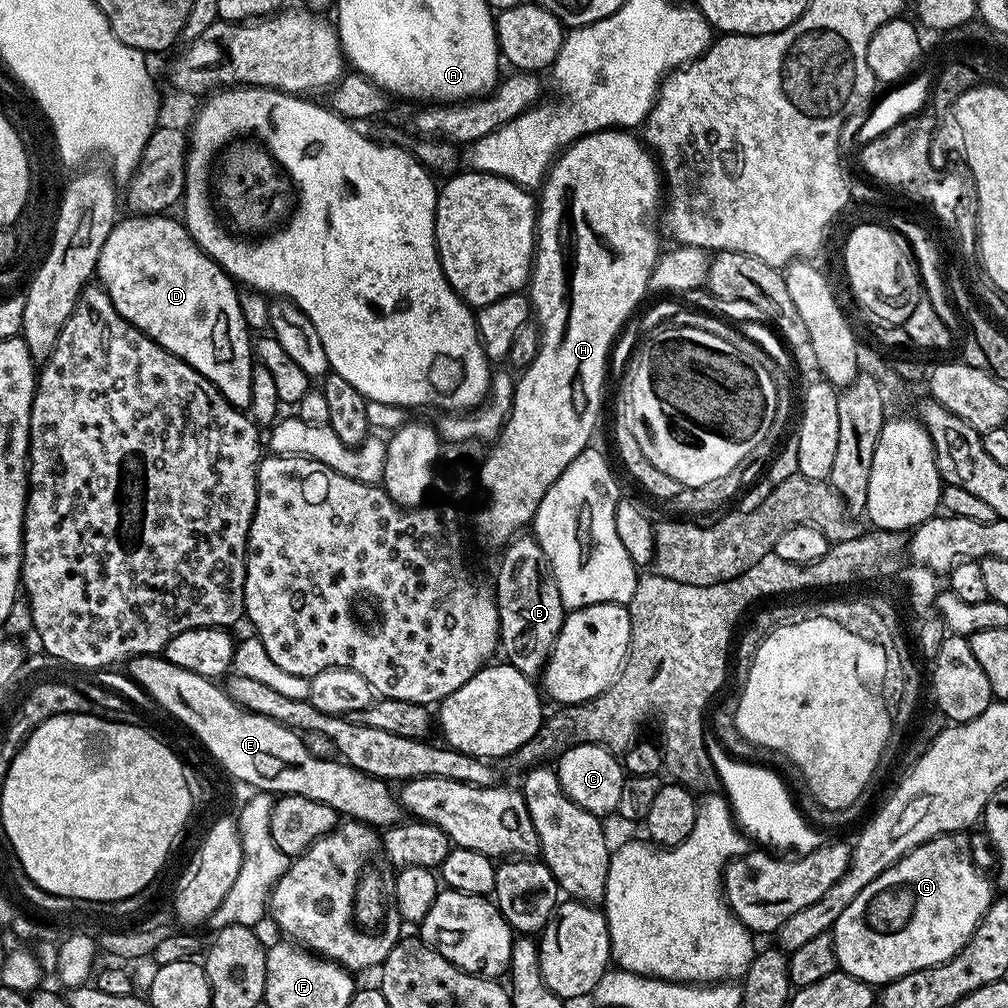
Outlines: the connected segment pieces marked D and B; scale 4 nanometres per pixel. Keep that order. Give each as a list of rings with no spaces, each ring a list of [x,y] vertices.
[[[132,214],[129,217],[129,220],[121,219],[112,227],[110,234],[106,238],[106,242],[102,246],[102,254],[98,254],[95,275],[98,277],[98,280],[100,276],[101,281],[99,280],[99,283],[102,285],[104,291],[107,292],[110,302],[114,302],[118,314],[122,314],[122,318],[130,321],[139,332],[145,332],[151,340],[161,344],[167,352],[173,352],[178,359],[185,360],[195,372],[207,378],[234,407],[241,410],[247,409],[252,394],[250,378],[252,377],[252,365],[254,363],[254,344],[251,339],[248,341],[250,329],[242,318],[237,285],[223,268],[218,267],[197,246],[194,238],[189,234],[187,228],[184,227],[179,219],[171,220],[171,215],[168,214]]]
[[[517,534],[503,545],[500,565],[496,568],[494,591],[500,619],[500,646],[503,659],[529,678],[543,673],[554,642],[564,625],[566,609],[562,594],[552,576],[542,546],[531,534]]]

